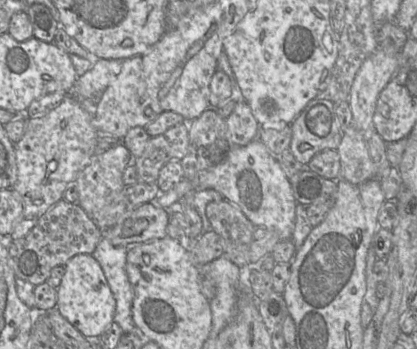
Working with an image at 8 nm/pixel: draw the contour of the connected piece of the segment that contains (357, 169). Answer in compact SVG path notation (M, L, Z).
M353 126L342 133L337 152L340 157L340 179L352 184L361 184L376 178L376 170L363 134Z

